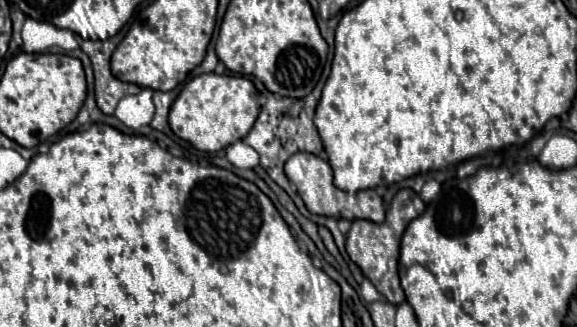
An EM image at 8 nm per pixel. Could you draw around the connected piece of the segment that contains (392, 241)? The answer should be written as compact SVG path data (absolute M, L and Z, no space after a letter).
M401 189L387 213L385 225L375 225L373 221L367 219L355 219L347 237L345 237L345 247L349 257L361 267L363 275L377 287L377 291L393 305L399 305L405 301L405 293L399 285L399 243L401 235L407 227L407 223L415 217L419 217L425 209L425 203L419 199L419 195L413 189Z

